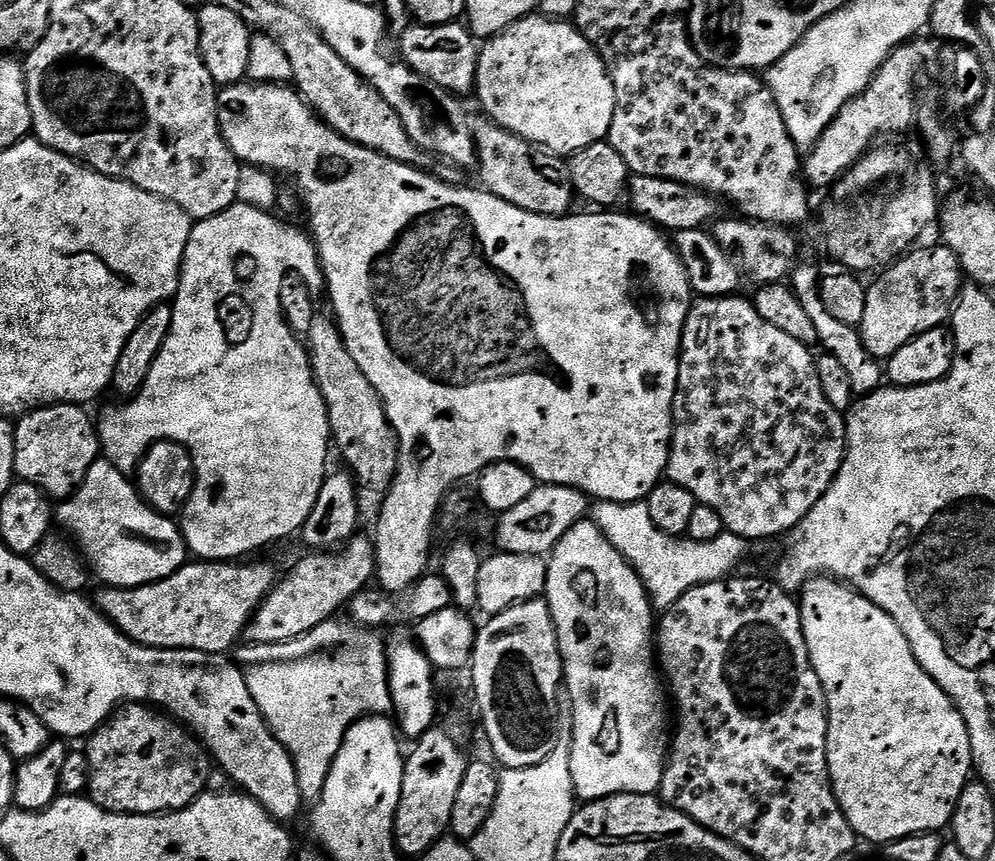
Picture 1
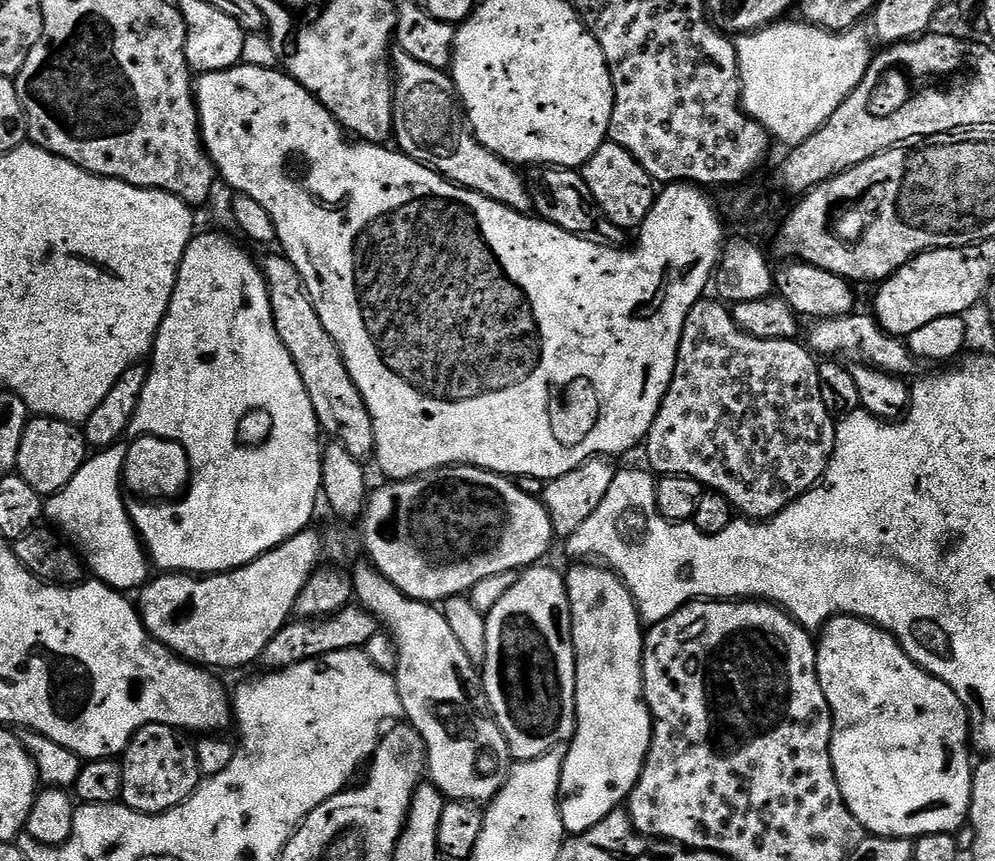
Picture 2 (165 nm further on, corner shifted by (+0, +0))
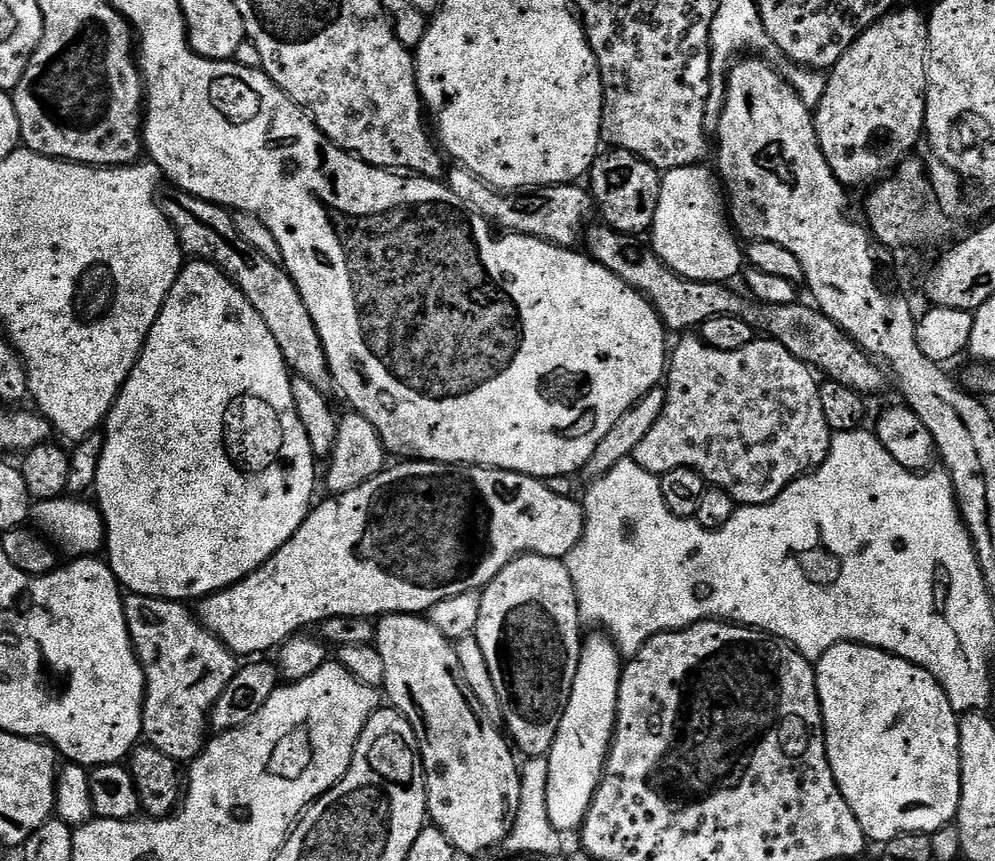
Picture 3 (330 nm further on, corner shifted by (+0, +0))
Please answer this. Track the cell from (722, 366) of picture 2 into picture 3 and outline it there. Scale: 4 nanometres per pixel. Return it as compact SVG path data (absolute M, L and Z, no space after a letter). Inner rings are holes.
M684 334L675 341L670 352L670 359L666 369L666 406L662 408L662 418L654 422L654 427L642 442L632 451L631 459L642 466L642 470L652 472L658 477L666 475L670 470L679 468L693 468L702 478L708 481L714 488L726 490L730 498L734 498L737 505L745 504L769 504L786 486L790 486L800 476L807 476L809 472L820 467L822 461L828 457L828 451L832 445L833 431L826 422L826 414L822 414L822 398L820 397L821 381L817 373L809 368L804 361L794 358L786 346L782 346L777 340L771 338L757 338L742 346L742 350L720 350L707 344L699 334Z

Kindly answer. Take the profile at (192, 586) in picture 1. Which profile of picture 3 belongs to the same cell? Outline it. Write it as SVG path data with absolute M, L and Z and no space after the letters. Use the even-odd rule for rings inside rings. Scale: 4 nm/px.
M413 459L411 462L396 462L396 465L385 467L374 478L362 482L349 492L333 495L332 500L324 500L309 511L308 517L298 526L296 531L261 568L254 569L244 580L223 588L212 596L205 596L198 604L198 619L204 627L209 628L237 657L252 658L255 652L268 652L279 649L288 637L295 636L307 624L319 625L335 616L362 616L379 618L395 612L409 614L427 614L442 598L454 598L454 594L466 594L485 588L492 579L512 560L525 554L535 554L564 560L574 550L574 546L584 533L584 505L572 496L554 494L543 479L524 476L521 472L507 472L501 468L478 468L463 464L434 464L430 460Z

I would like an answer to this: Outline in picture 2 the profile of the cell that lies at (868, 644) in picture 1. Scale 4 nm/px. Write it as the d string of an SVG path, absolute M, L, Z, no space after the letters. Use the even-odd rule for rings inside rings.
M838 616L824 625L816 645L816 669L818 670L818 682L822 686L822 694L826 694L826 702L832 711L832 769L836 771L836 781L842 790L842 798L848 809L855 816L860 816L864 824L872 824L874 830L900 832L905 838L939 832L955 833L970 816L974 771L974 760L968 757L968 748L970 752L968 712L962 706L958 694L954 694L954 690L950 690L946 682L942 682L937 676L932 676L923 668L919 668L904 653L895 636L891 636L885 628L879 628L877 624L872 624L869 620L860 620L856 616Z

